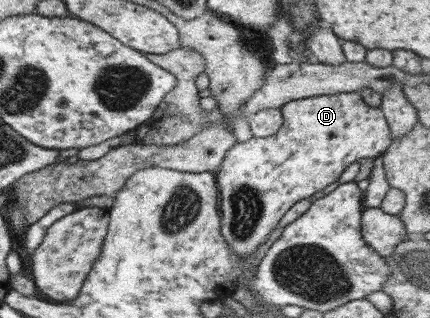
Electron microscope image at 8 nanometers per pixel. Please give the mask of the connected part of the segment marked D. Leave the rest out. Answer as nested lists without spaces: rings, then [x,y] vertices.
[[[359,92],[335,93],[330,95],[319,95],[299,100],[292,100],[291,102],[282,104],[279,108],[281,115],[281,125],[273,134],[263,138],[249,138],[245,142],[233,144],[229,150],[225,151],[225,156],[219,164],[219,170],[215,172],[215,177],[218,178],[219,187],[219,212],[222,212],[222,235],[228,242],[230,249],[241,259],[241,262],[247,262],[247,259],[254,253],[257,245],[260,245],[270,234],[272,228],[279,222],[279,219],[287,213],[293,204],[302,199],[309,199],[313,194],[319,192],[329,186],[331,182],[339,179],[341,173],[351,164],[360,159],[377,159],[385,152],[387,146],[391,142],[391,132],[387,127],[386,120],[379,108],[371,108],[361,101]]]

